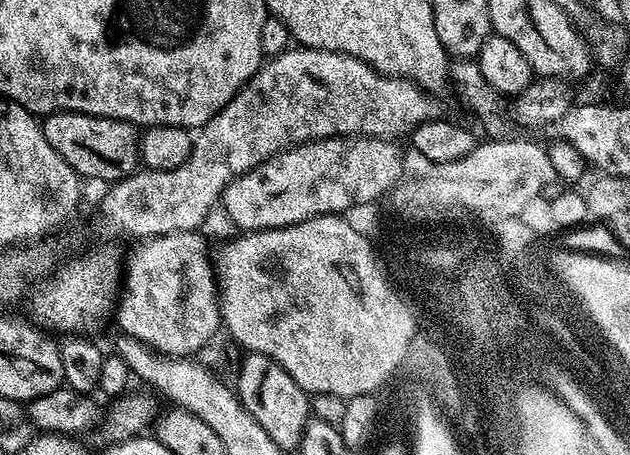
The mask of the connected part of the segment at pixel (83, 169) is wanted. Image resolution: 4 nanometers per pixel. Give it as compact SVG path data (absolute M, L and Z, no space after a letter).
M55 112L44 117L41 129L47 142L51 142L57 153L86 181L116 182L138 171L141 145L136 124L78 112Z

